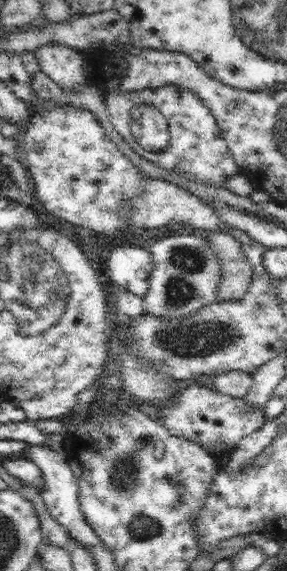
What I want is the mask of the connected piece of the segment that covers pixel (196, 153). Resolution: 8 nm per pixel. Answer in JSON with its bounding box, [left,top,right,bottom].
[105,84,239,187]

